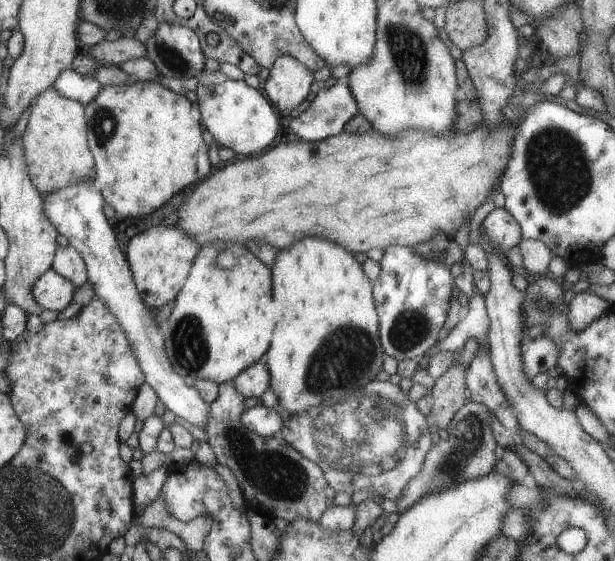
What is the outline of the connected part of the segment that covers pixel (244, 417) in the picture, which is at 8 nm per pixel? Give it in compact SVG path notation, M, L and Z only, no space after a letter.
M260 402L253 408L245 410L241 415L241 424L246 431L263 438L275 437L283 428L280 411L277 408L266 408Z

